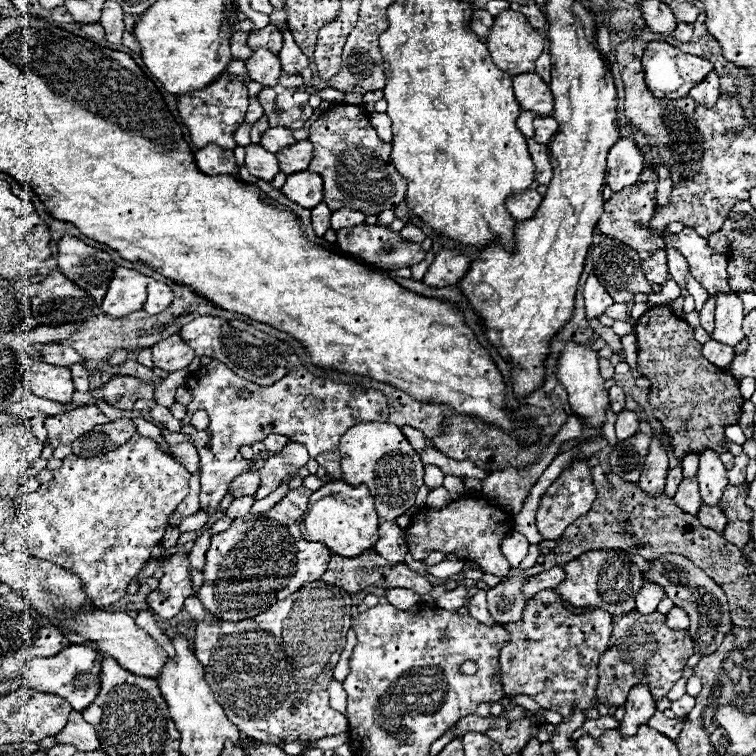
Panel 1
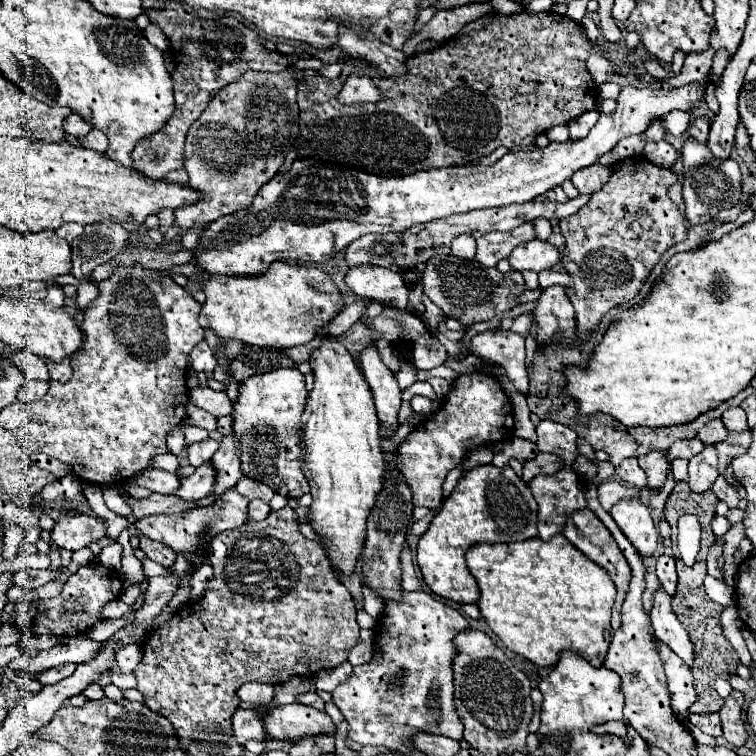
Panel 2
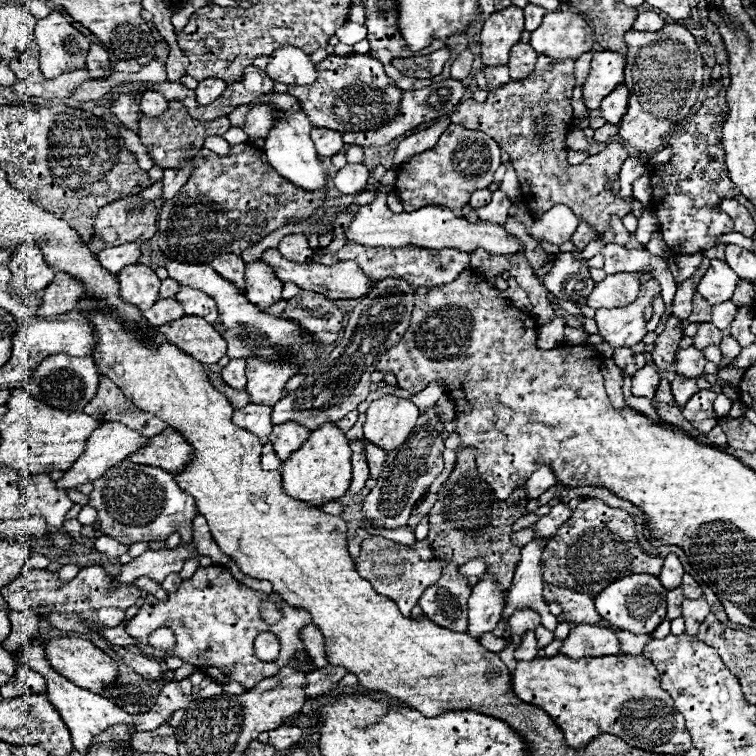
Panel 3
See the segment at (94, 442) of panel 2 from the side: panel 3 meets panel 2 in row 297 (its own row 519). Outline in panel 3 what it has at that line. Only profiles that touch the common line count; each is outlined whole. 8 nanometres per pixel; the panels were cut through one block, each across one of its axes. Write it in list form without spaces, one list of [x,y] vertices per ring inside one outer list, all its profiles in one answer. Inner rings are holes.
[[[130,460],[116,464],[102,478],[94,480],[90,506],[98,510],[98,534],[114,536],[122,544],[166,540],[174,532],[182,534],[182,542],[190,542],[192,518],[198,514],[194,498],[178,488],[170,472]]]

